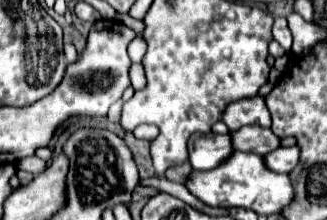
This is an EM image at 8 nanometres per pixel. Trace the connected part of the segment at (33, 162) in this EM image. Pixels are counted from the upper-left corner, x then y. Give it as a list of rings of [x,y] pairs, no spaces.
[[[27,156],[21,162],[17,162],[17,168],[19,170],[27,170],[31,174],[39,174],[39,172],[45,170],[45,162],[41,158],[37,158],[37,156]]]

